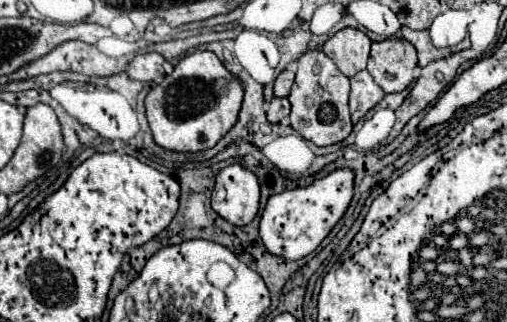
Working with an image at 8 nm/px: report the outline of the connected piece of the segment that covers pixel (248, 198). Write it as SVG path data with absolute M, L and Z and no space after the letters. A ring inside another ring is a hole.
M230 164L216 176L212 210L234 226L246 226L258 214L260 185L254 172L242 164ZM224 188L224 200L218 200L218 190ZM242 208L242 212L238 212Z

